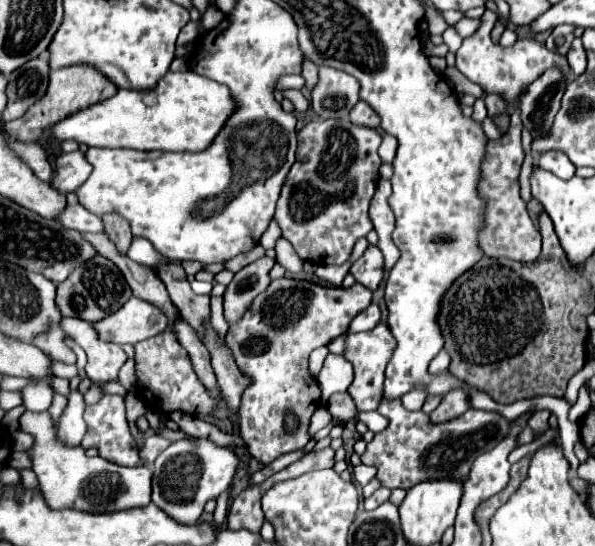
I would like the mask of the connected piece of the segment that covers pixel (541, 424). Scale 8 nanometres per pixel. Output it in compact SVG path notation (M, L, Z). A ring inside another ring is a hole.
M549 410L535 412L535 414L531 416L531 420L529 420L529 426L531 426L535 432L545 432L545 430L547 430L547 420L549 420L550 416L551 412L549 412Z

